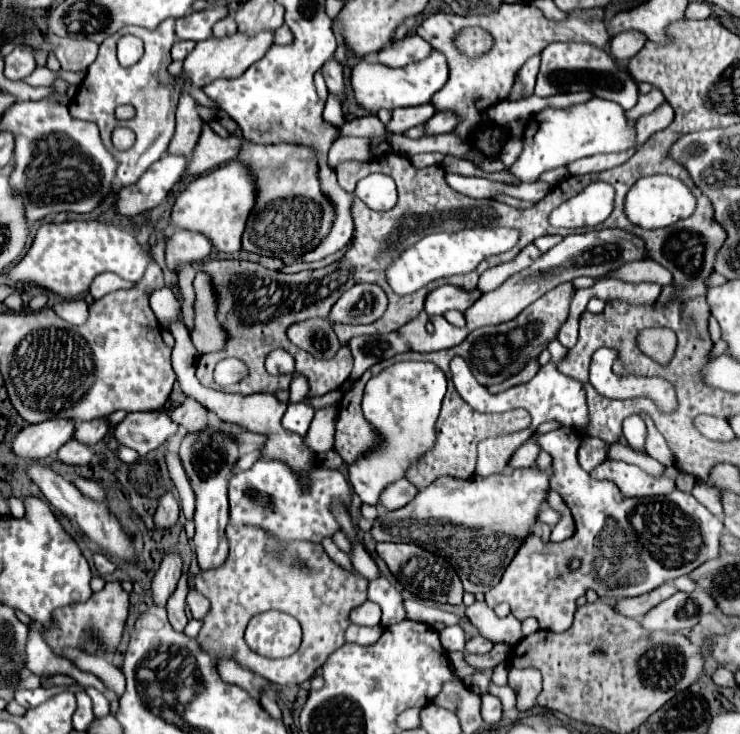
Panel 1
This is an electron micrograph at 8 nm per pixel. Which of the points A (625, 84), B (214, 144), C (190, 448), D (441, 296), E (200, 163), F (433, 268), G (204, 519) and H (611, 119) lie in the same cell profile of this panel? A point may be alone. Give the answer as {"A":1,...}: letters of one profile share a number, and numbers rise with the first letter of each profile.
{"A":1,"B":2,"C":3,"D":4,"E":2,"F":5,"G":3,"H":6}

